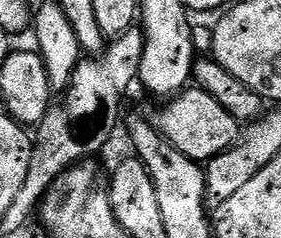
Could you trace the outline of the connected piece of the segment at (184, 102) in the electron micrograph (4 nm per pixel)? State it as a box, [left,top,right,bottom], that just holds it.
[155,85,242,161]

